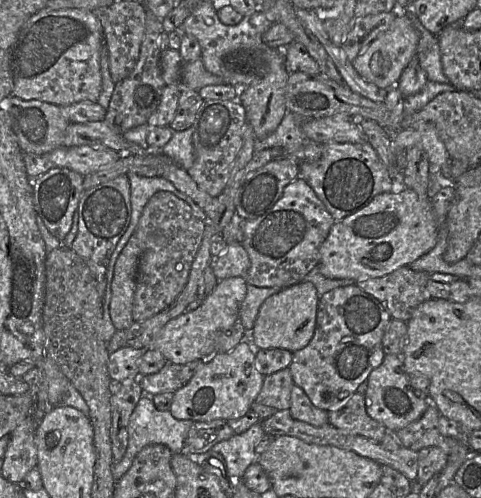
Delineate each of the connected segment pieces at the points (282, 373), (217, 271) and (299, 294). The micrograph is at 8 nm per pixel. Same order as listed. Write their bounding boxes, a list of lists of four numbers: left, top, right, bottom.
[[255,367,293,410],[212,243,250,281],[245,281,318,353]]

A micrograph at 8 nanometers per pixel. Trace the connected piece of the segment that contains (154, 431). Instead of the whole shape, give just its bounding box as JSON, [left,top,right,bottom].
[112,397,194,482]

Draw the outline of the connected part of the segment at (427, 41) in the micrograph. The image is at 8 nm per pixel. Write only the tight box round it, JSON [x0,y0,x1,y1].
[407,13,449,85]

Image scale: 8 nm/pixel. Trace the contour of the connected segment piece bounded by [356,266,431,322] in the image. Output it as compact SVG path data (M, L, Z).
M404 266L385 276L356 284L381 302L393 319L407 322L416 308L430 299L426 288L430 274Z

